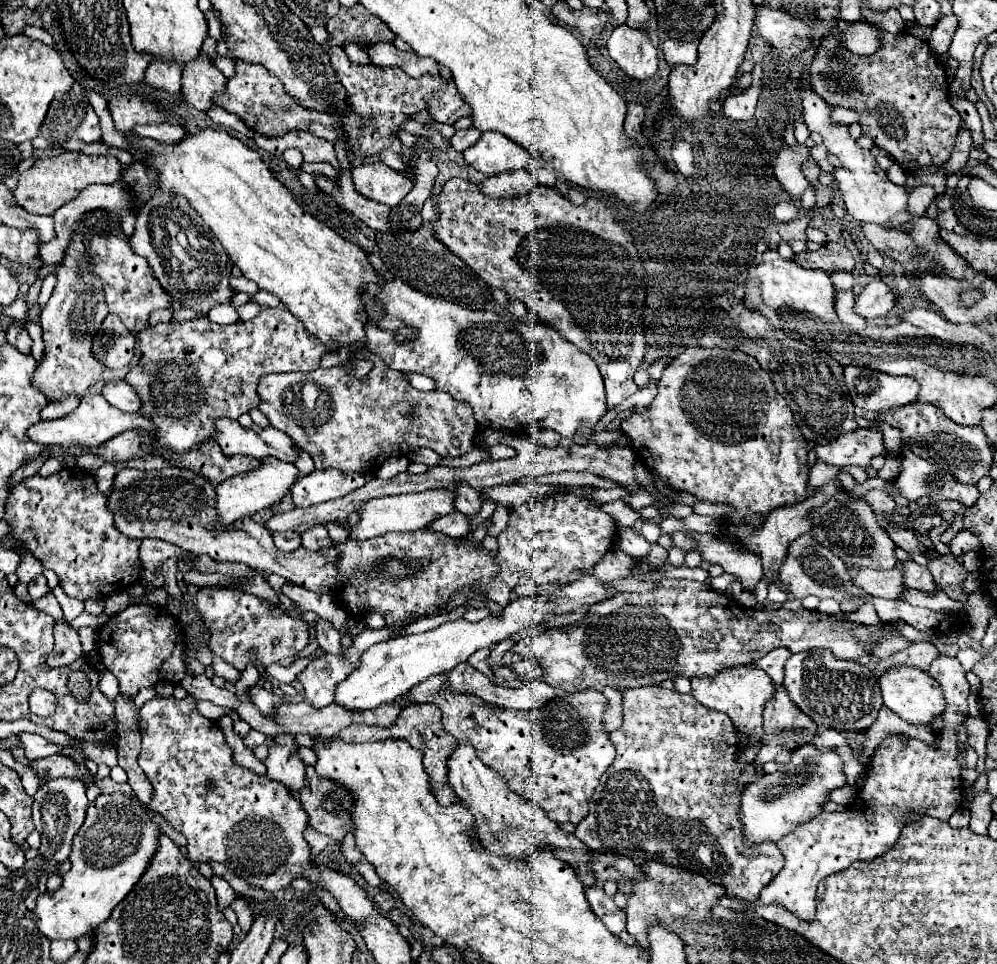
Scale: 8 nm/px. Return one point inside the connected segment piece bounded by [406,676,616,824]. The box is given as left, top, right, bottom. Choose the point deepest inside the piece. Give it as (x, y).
(554, 757)

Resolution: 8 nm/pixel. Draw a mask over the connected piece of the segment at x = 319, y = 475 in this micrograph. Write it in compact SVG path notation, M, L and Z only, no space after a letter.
M314 470L308 476L298 478L290 492L296 506L308 508L328 500L344 498L346 494L362 488L376 474L344 474L340 470Z

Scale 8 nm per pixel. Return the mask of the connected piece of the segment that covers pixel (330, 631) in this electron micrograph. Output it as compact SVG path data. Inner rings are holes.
M318 618L316 620L316 640L320 644L320 648L324 652L332 652L332 654L340 654L342 652L342 644L340 644L340 632L326 620Z

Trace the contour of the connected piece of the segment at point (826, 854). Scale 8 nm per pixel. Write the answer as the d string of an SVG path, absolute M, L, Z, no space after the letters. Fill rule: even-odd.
M938 656L930 666L930 674L946 696L946 712L942 716L946 728L936 736L938 748L914 738L908 738L908 746L902 746L896 736L888 736L888 742L874 750L872 768L868 768L868 786L862 790L862 808L846 808L844 812L834 814L824 812L784 836L778 842L778 848L786 856L786 864L760 892L760 898L756 900L758 906L778 904L798 918L812 922L816 914L816 886L822 878L848 868L854 860L874 860L876 856L882 856L896 844L906 822L926 814L948 820L962 806L964 790L960 766L956 762L958 740L954 728L968 718L966 698L970 694L970 684L960 662L948 656Z

